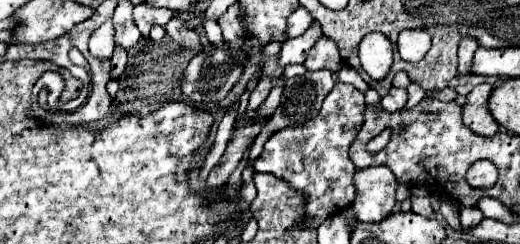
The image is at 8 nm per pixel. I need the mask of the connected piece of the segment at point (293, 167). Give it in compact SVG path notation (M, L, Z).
M336 82L323 102L322 112L316 118L304 126L274 132L254 162L258 172L278 174L278 178L288 180L294 188L306 194L306 224L312 228L320 226L324 218L346 210L354 200L352 176L356 166L348 158L348 148L364 122L364 110L364 94L352 84Z

